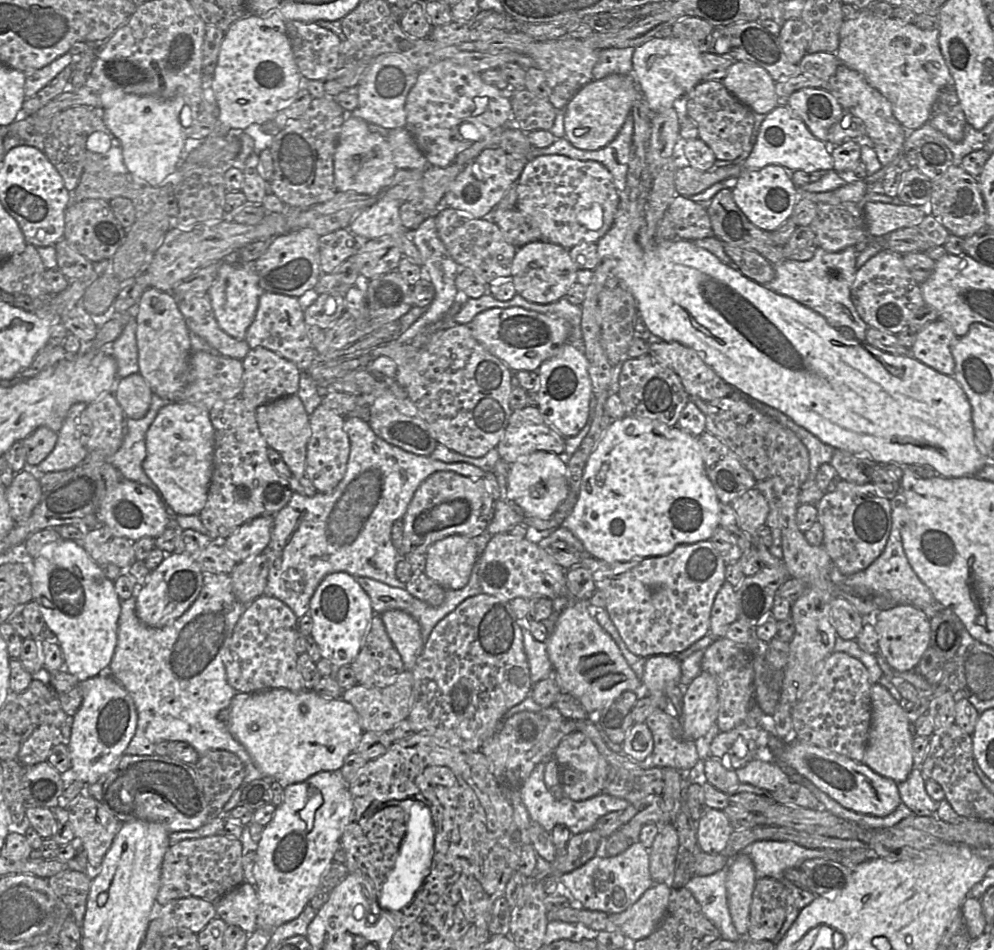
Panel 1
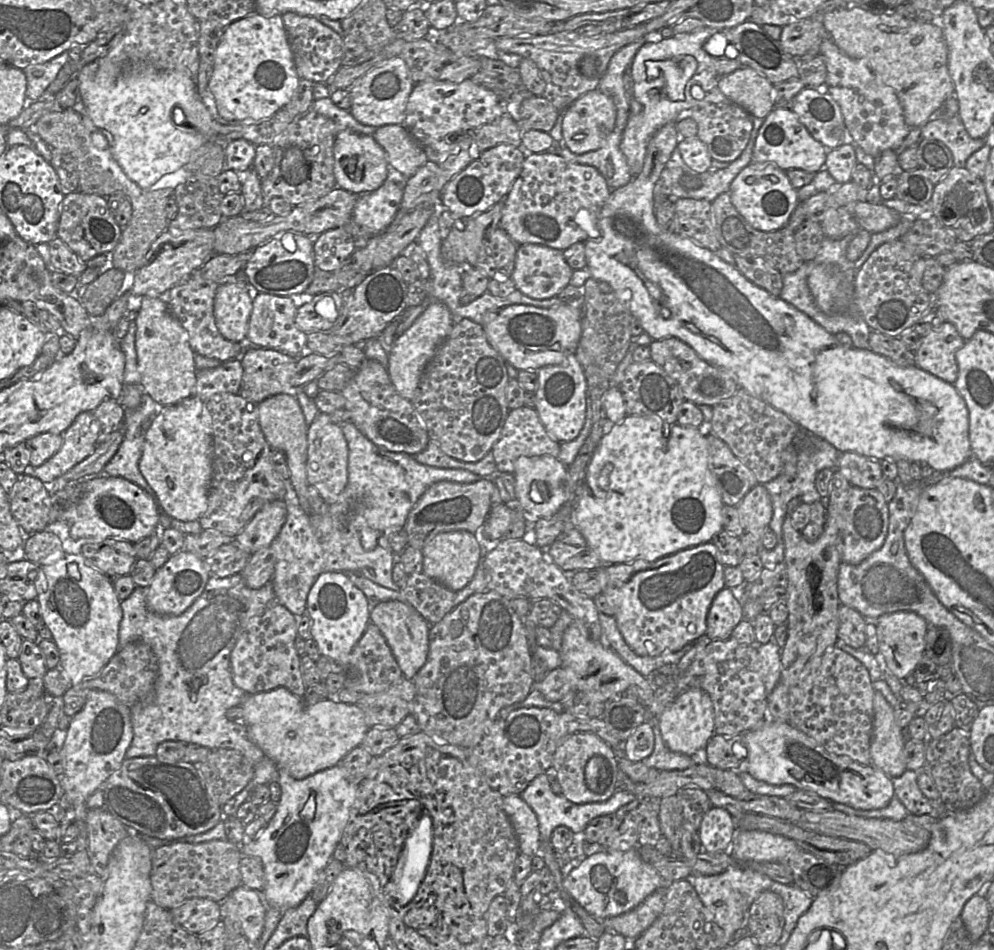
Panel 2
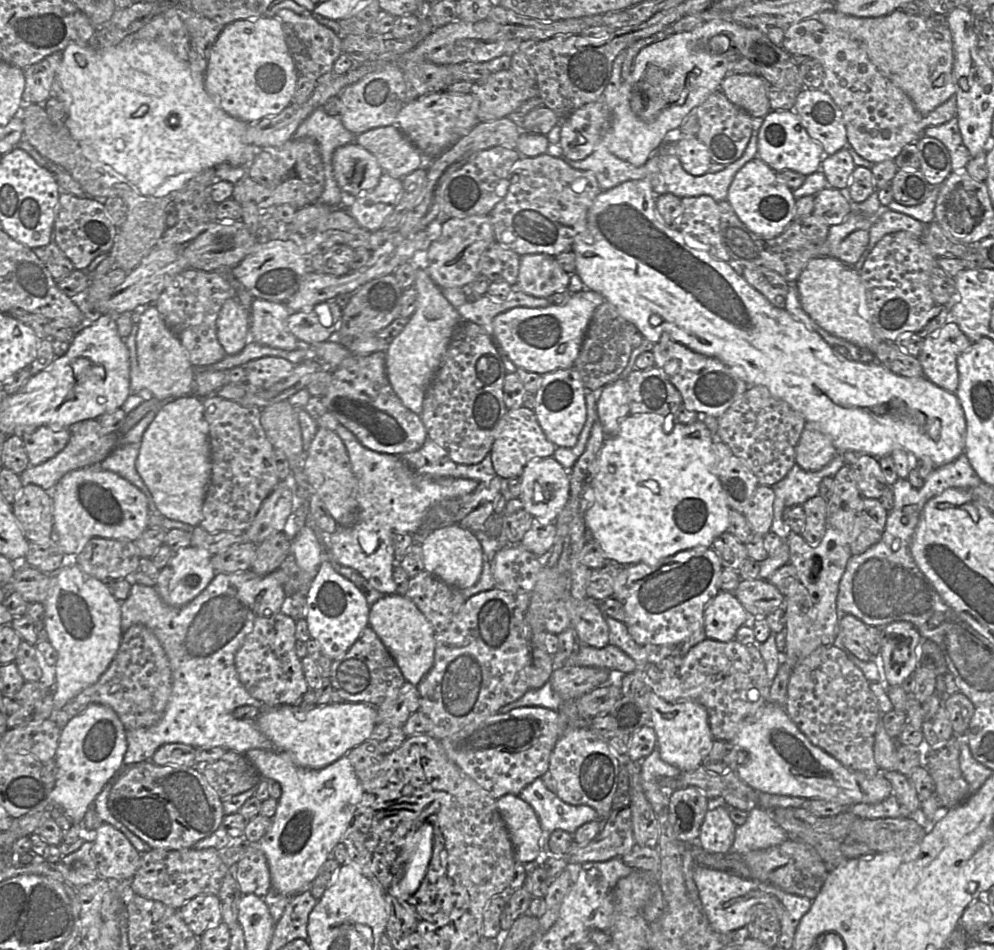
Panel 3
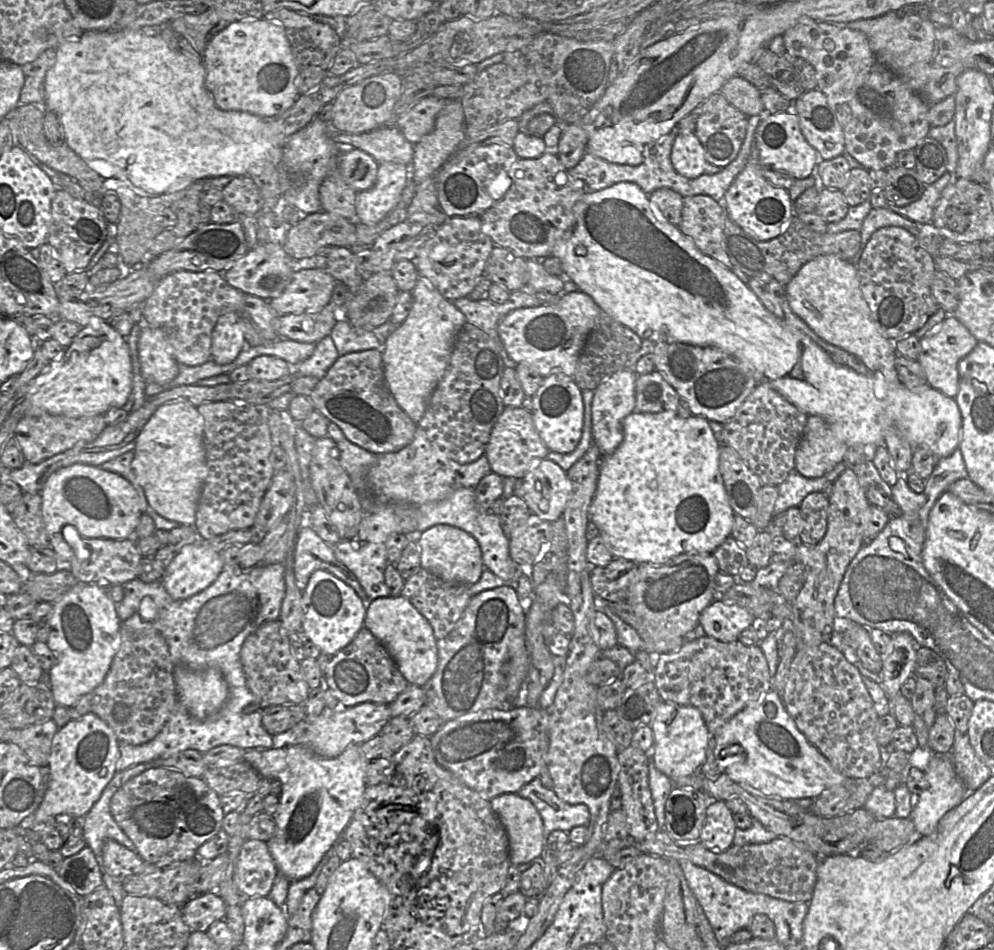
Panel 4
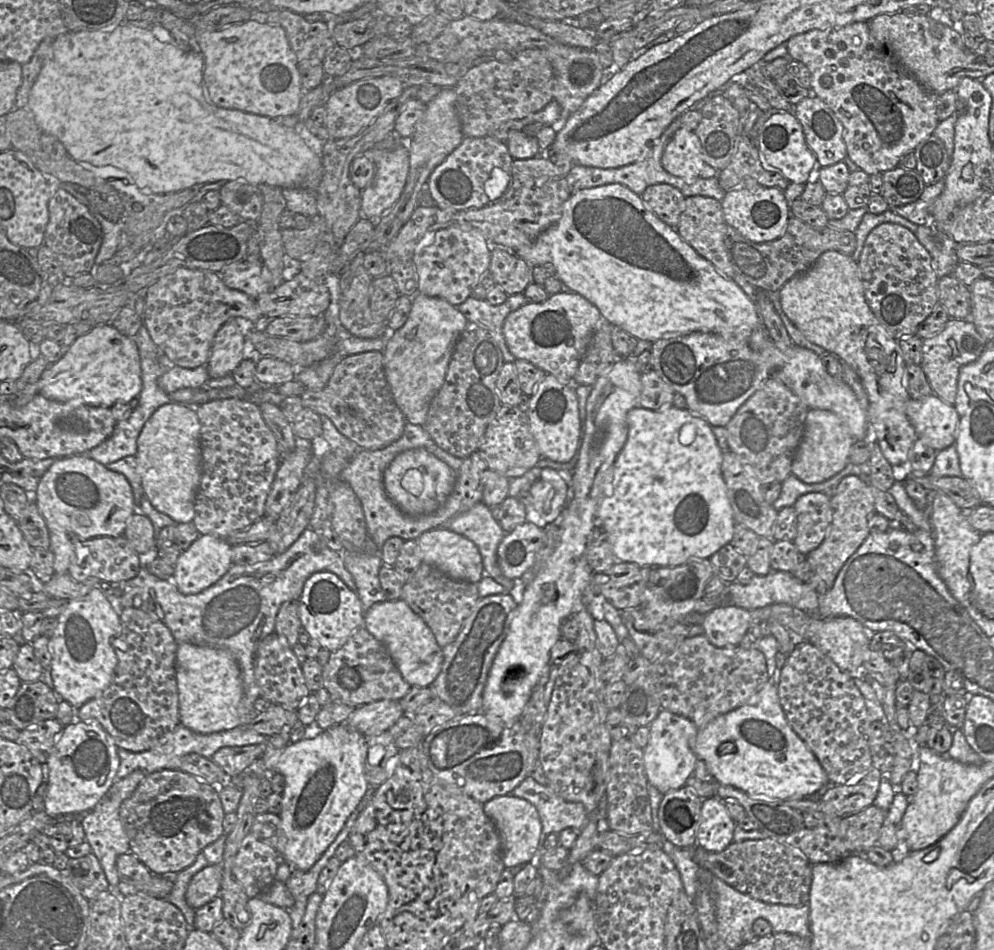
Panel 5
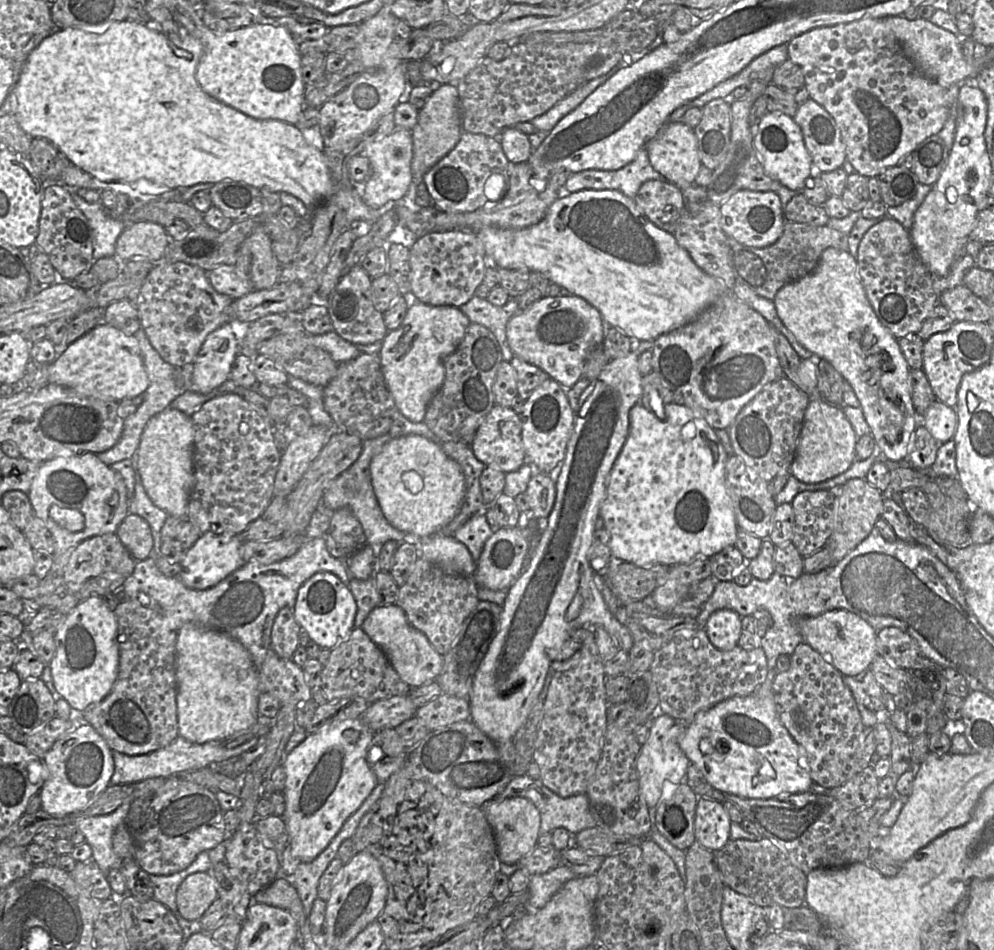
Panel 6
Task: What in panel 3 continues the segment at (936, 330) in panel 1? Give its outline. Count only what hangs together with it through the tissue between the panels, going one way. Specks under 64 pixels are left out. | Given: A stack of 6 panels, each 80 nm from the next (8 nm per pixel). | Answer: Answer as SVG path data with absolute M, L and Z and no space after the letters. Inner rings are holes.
M949 319L941 329L923 339L917 358L924 376L940 388L955 393L959 386L957 358L971 344L958 324Z

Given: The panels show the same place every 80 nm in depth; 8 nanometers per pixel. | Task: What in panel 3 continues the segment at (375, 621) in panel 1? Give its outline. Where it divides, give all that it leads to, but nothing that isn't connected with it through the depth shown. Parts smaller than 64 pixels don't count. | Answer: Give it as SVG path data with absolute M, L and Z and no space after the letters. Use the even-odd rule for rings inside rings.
M371 627L362 631L344 655L333 660L329 679L344 701L363 702L375 707L393 696L406 682L395 660Z

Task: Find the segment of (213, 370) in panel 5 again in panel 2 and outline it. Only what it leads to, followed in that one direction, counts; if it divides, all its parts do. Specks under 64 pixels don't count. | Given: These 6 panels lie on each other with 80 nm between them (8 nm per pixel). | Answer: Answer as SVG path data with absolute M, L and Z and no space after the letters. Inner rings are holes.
M248 281L218 285L214 317L219 332L227 340L246 343L255 294L258 293Z

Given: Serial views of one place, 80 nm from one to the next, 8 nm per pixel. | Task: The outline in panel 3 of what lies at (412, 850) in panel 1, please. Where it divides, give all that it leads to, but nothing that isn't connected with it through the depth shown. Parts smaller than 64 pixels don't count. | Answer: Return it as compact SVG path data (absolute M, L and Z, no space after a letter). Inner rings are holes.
M428 822L421 825L421 840L403 869L400 890L414 894L421 885L433 853L433 826Z

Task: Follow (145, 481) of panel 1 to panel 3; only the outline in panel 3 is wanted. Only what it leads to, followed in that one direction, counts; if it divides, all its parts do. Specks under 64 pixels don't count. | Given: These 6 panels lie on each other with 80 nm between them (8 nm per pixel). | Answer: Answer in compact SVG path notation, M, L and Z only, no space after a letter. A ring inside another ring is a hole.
M140 443L118 445L101 463L100 469L112 471L135 485L147 498L149 513L161 515L152 494L136 471Z

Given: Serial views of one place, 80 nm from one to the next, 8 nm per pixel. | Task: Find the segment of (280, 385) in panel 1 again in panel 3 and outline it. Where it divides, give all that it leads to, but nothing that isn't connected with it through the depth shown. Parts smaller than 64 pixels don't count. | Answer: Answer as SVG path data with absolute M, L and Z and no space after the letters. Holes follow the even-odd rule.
M264 356L247 362L246 383L258 388L269 388L286 378L296 365L275 356Z

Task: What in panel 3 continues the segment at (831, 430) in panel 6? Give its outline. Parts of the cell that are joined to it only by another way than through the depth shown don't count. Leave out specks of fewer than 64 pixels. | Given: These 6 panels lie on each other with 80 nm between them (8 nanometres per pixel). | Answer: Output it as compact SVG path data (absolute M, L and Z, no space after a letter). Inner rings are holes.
M806 422L796 445L795 461L805 471L819 471L825 467L839 451L831 439L820 428Z

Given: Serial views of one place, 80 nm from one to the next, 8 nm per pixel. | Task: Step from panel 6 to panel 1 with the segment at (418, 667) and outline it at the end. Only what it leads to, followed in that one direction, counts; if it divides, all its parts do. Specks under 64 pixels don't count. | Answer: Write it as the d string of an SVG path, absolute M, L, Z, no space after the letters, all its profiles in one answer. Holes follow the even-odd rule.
M389 610L380 617L404 668L412 671L425 644L418 622L401 610Z

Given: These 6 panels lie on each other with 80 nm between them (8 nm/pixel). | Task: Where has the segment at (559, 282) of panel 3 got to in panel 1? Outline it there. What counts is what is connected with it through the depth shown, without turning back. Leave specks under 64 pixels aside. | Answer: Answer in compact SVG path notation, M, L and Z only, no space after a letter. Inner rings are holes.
M536 241L536 242L530 242L525 244L524 246L520 247L517 249L513 262L512 262L512 269L511 269L511 276L510 276L510 280L512 281L516 294L520 295L521 297L523 297L525 300L532 302L532 303L537 303L537 304L550 304L550 303L554 303L562 298L564 298L567 294L567 292L569 291L569 289L571 288L571 286L577 282L577 272L578 270L584 270L584 269L578 269L574 262L571 260L570 256L569 256L569 249L566 249L560 245L557 244L553 244L547 241Z

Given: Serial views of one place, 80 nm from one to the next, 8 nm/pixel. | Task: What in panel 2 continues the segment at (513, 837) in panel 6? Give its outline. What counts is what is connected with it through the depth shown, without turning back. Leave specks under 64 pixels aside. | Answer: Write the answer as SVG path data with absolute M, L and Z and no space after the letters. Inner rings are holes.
M520 795L503 798L503 809L517 835L520 853L533 857L540 853L541 836L537 817Z

